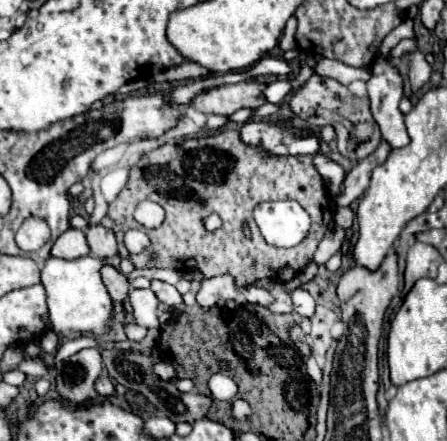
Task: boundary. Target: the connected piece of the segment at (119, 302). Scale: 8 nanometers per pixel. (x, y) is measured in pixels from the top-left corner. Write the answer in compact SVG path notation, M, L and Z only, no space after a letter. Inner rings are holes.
M120 256L111 257L107 259L109 265L102 267L102 281L112 297L112 303L114 303L114 309L112 309L112 317L118 317L120 313L126 313L126 307L124 307L124 301L130 293L130 283L128 283L128 277L124 273L118 271L120 268Z

